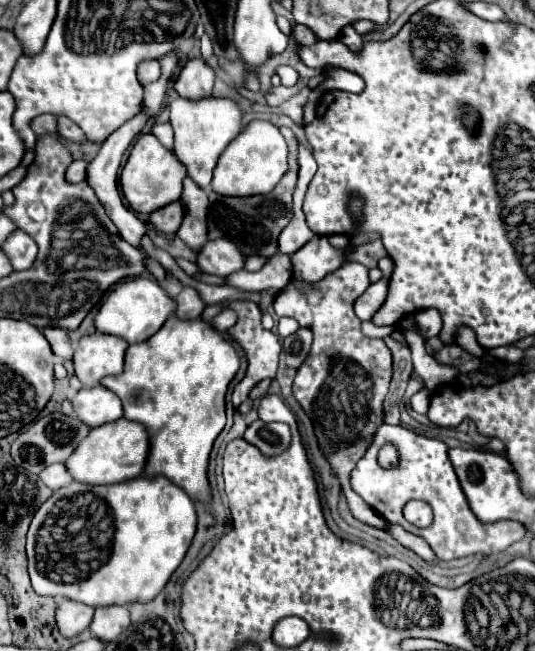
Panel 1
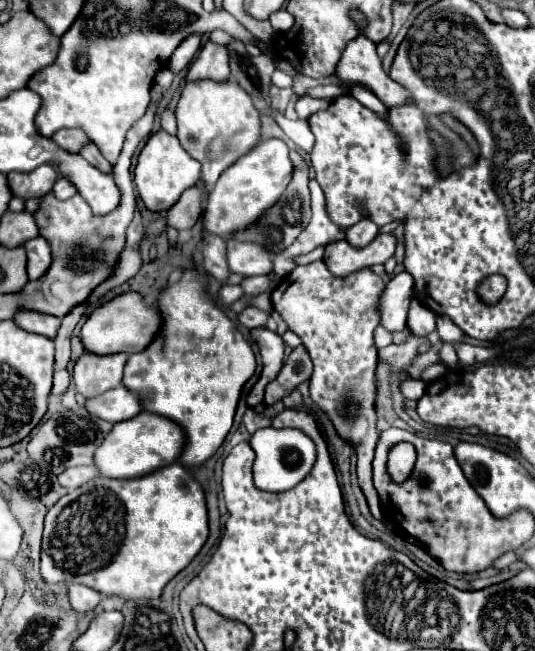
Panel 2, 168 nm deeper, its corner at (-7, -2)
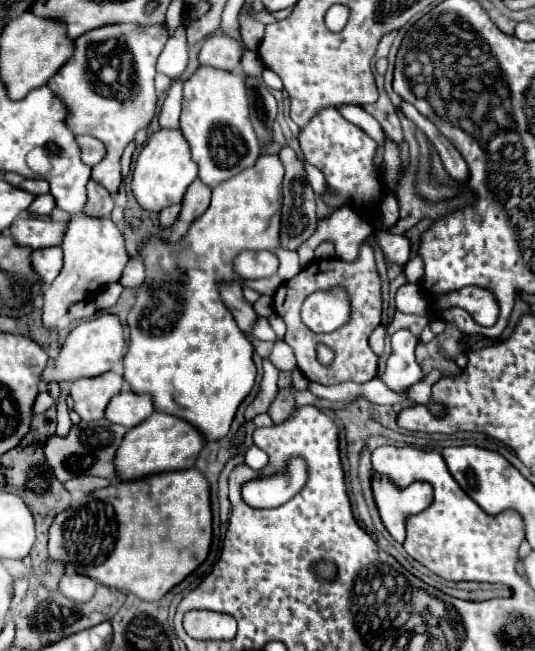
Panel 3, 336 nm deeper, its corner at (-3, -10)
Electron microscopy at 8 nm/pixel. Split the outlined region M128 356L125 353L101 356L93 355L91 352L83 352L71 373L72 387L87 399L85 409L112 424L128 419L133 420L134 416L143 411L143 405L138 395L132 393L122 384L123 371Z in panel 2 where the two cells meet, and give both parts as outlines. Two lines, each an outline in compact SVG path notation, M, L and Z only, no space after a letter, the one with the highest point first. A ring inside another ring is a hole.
M83 352L71 373L74 389L85 399L99 397L122 384L123 371L129 355L93 355Z
M124 384L106 393L87 399L85 409L100 419L115 424L119 421L133 420L133 417L143 411L143 405L138 395L128 390Z

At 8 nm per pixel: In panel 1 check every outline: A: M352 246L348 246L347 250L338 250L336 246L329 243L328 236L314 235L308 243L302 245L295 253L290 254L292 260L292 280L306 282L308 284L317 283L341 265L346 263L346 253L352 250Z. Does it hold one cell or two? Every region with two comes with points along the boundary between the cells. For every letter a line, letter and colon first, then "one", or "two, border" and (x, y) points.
A: one

